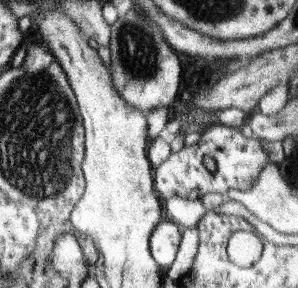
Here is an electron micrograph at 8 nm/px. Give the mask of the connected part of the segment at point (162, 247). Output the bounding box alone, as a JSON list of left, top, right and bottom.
[150,222,182,270]

